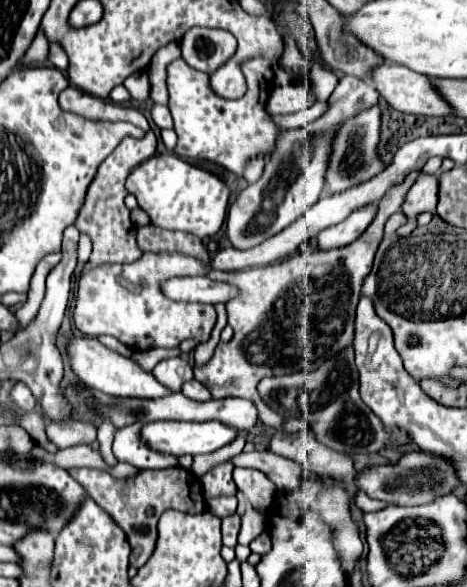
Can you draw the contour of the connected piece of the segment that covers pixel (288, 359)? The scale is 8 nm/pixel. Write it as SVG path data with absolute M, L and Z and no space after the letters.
M414 171L402 185L390 189L380 199L378 213L370 227L346 247L330 249L328 253L298 253L280 263L232 273L212 269L214 281L238 289L238 295L228 301L228 323L234 327L234 337L228 343L220 341L204 365L194 365L194 377L210 389L214 399L244 397L258 405L260 419L266 425L276 429L284 421L278 413L262 405L256 391L258 381L294 371L314 371L322 361L330 359L332 353L352 345L362 281L372 269L374 253L384 235L384 223L390 215L400 211L404 195L416 177L418 173Z

